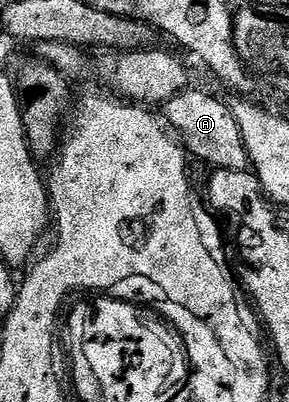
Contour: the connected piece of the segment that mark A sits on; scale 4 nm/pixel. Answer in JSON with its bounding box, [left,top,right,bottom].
[164,88,249,171]

